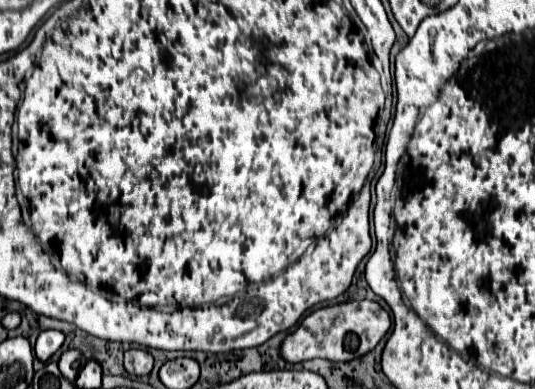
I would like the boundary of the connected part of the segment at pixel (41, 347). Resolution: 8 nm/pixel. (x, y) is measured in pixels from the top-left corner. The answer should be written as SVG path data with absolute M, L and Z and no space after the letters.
M41 331L33 349L35 357L43 363L49 361L61 349L63 341L65 341L65 335L61 331Z

